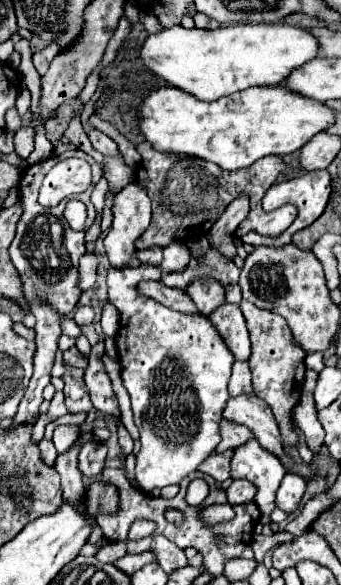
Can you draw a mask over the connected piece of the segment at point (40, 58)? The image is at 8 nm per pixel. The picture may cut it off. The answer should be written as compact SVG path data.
M52 41L50 45L46 45L42 51L38 51L36 55L34 55L34 65L36 65L36 69L38 69L38 73L40 75L44 75L46 71L48 71L48 65L50 65L50 61L58 55L58 41Z

